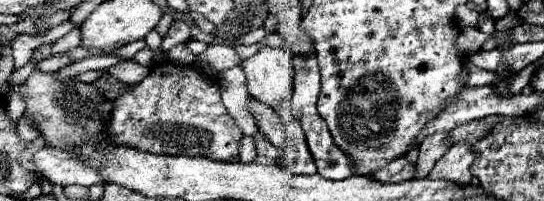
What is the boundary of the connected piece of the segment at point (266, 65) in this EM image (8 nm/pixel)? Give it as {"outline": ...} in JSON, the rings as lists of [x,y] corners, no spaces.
{"outline":[[[263,46],[255,56],[241,62],[251,96],[275,108],[291,100],[293,62],[285,48]]]}

